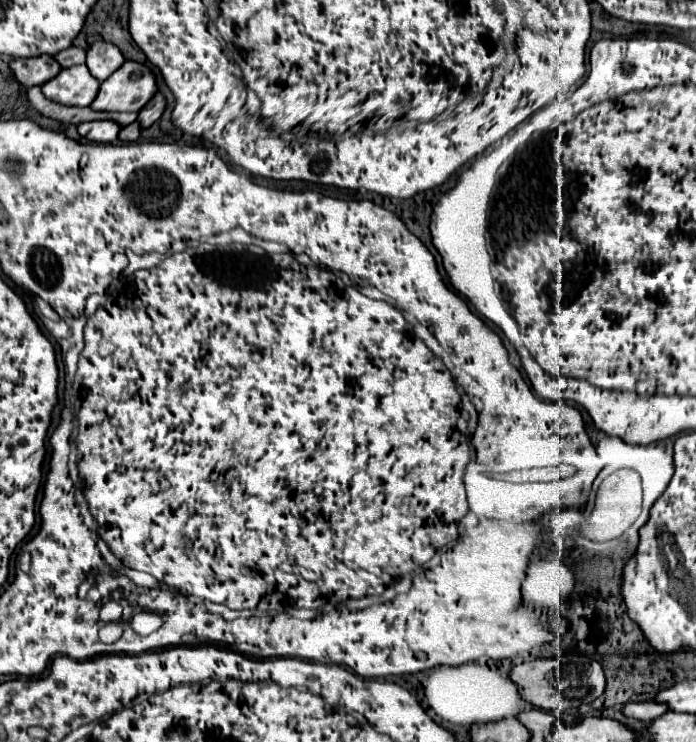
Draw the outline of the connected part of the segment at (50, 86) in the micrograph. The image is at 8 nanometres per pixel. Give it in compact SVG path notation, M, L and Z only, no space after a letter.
M85 65L63 69L57 73L57 77L53 77L41 87L47 99L69 107L87 107L97 95L97 89L99 81L91 77Z

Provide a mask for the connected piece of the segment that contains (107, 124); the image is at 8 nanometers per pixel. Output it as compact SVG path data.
M91 121L91 123L81 123L77 131L81 137L93 143L115 143L121 127L115 125L113 121Z

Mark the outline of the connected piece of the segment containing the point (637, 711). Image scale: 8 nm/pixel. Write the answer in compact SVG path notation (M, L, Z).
M643 701L643 703L625 703L621 705L621 713L625 717L633 717L633 719L639 719L639 721L651 721L653 717L661 715L667 711L667 705L659 705L659 703L653 703L653 701Z

